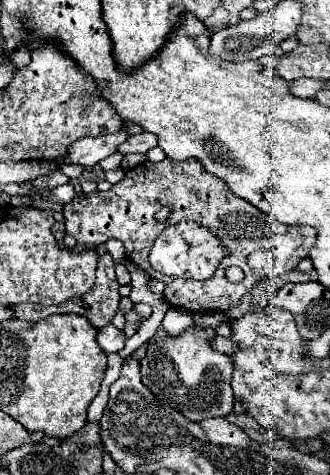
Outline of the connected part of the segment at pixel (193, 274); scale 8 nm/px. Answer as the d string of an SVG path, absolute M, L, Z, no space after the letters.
M179 222L167 226L167 230L163 230L161 236L155 240L153 250L149 254L149 264L165 276L183 280L207 280L213 276L223 256L225 256L223 246L205 226L199 226L195 222Z

